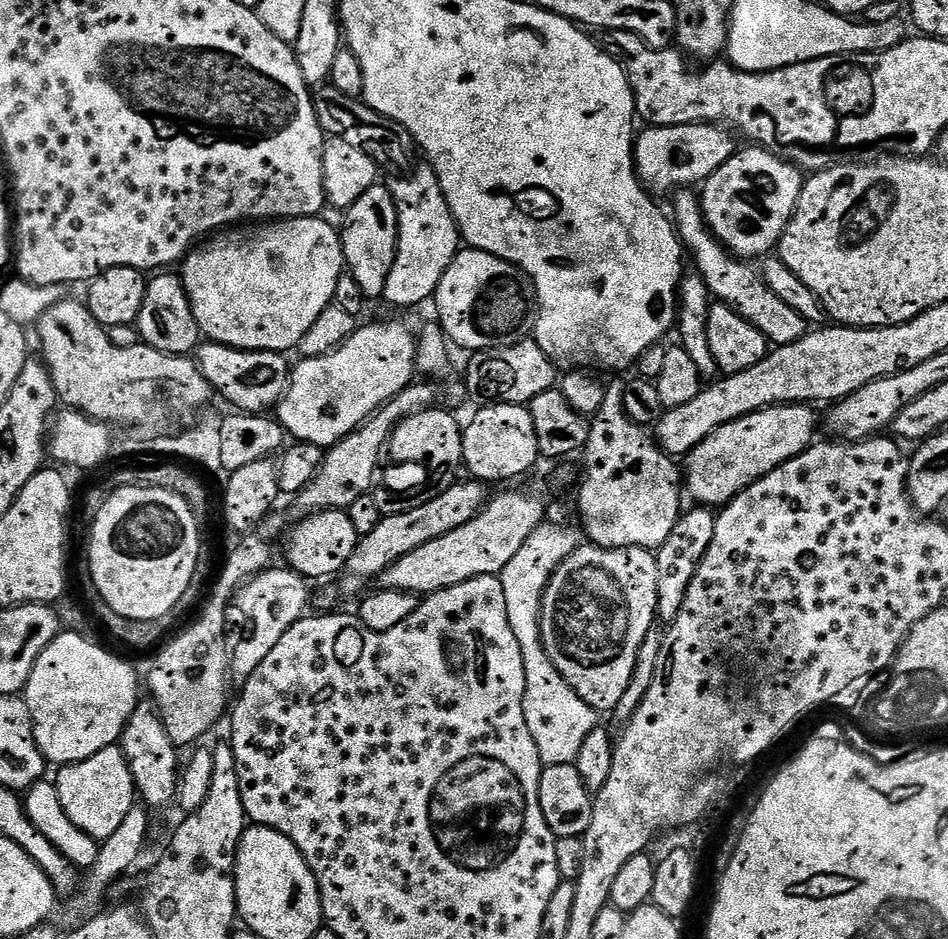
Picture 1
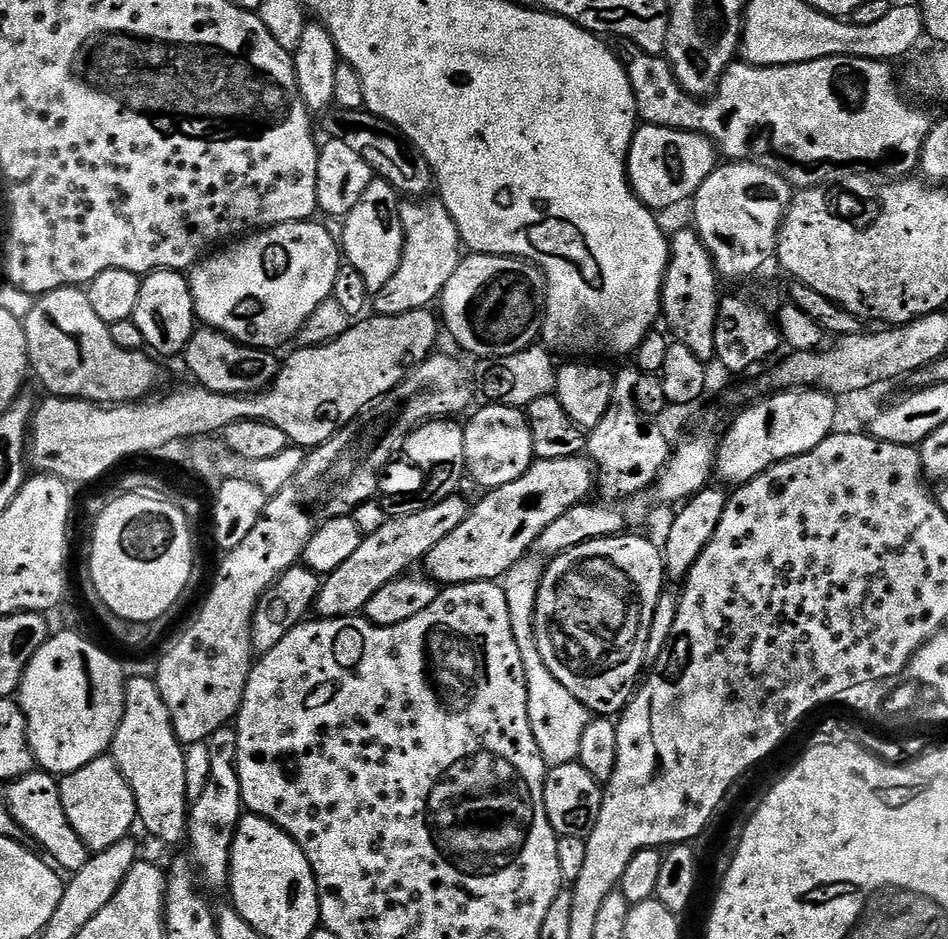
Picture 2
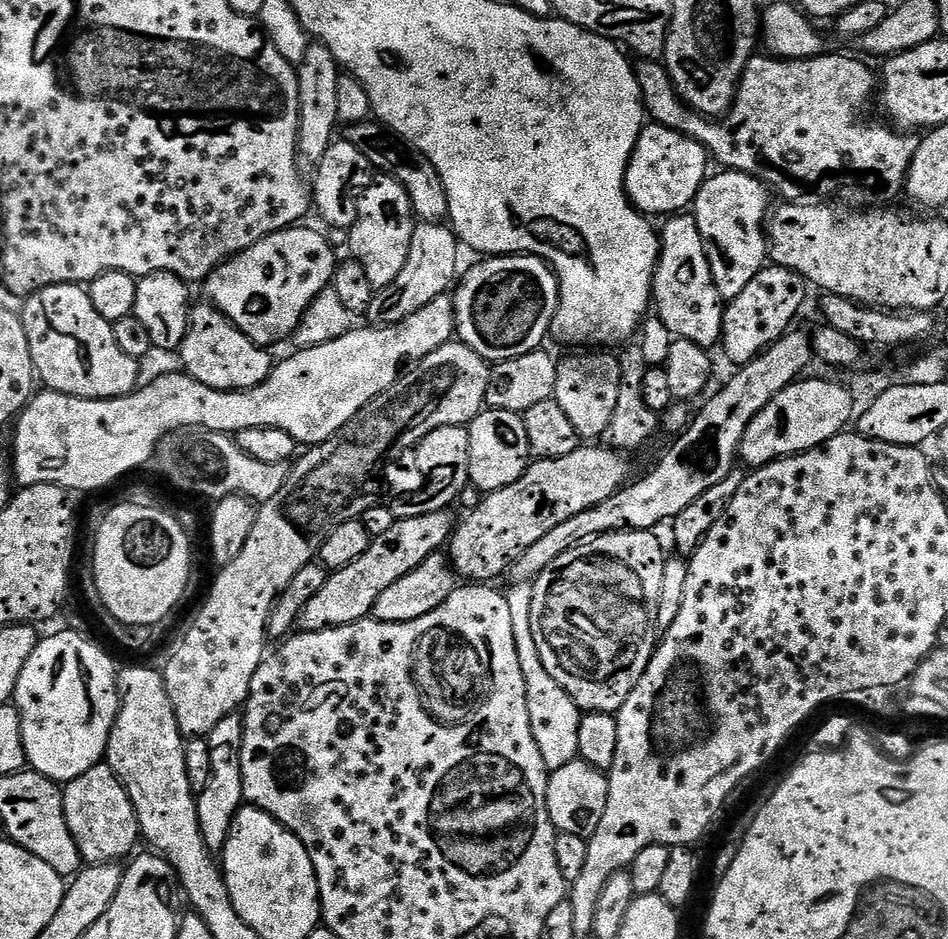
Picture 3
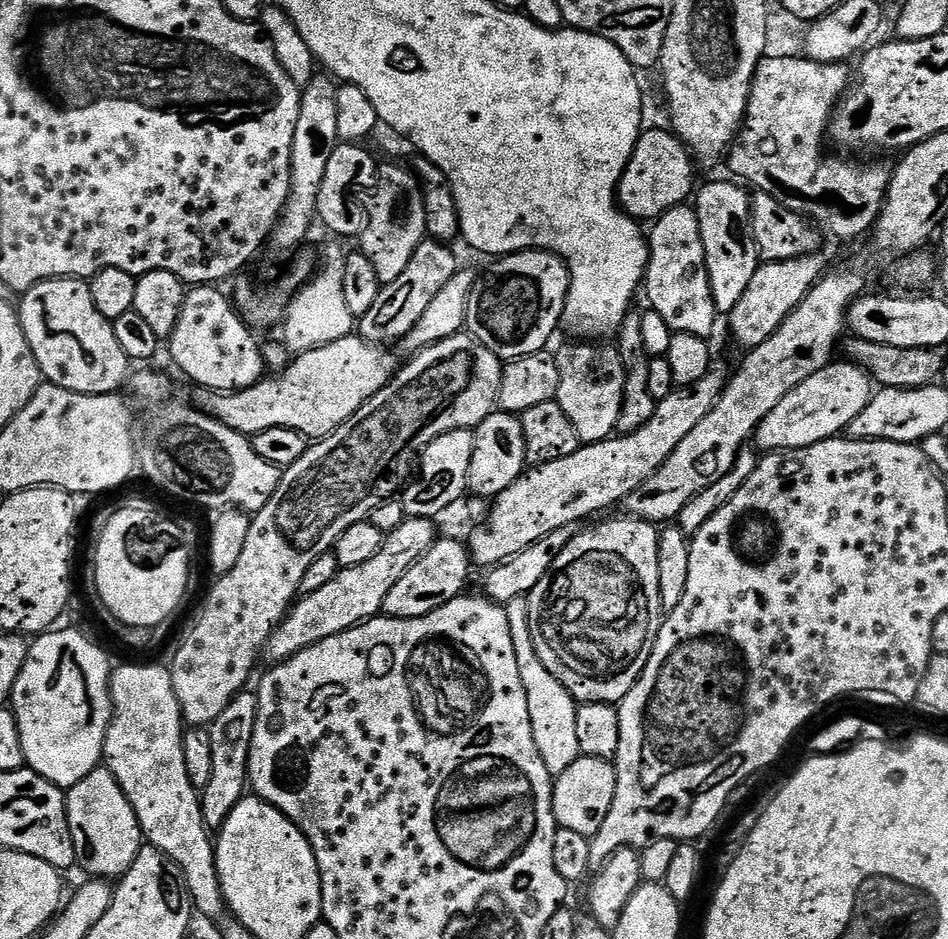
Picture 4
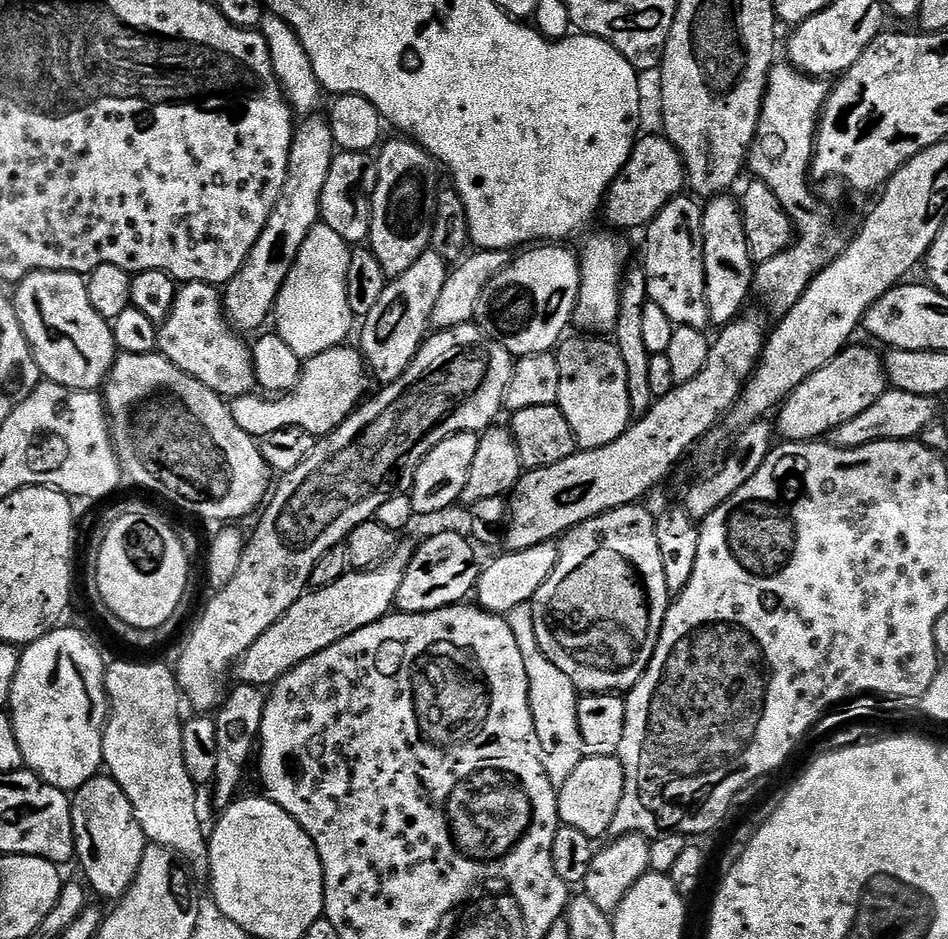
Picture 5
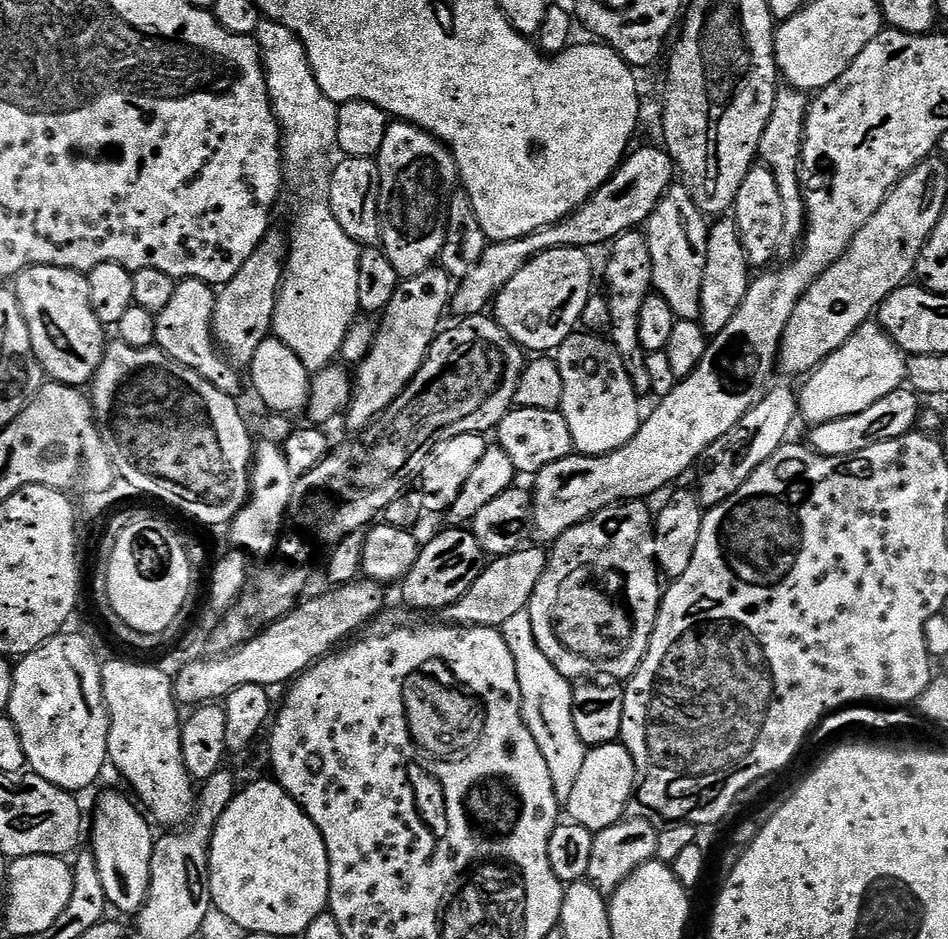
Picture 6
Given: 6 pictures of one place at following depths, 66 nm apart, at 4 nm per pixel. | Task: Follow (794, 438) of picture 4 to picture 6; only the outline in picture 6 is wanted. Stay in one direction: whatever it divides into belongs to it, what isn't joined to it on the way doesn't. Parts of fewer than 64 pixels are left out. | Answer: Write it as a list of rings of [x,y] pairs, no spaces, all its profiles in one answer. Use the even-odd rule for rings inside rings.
[[[869,322],[863,324],[842,346],[838,346],[838,350],[834,350],[834,354],[824,359],[813,372],[807,373],[803,381],[805,384],[798,388],[798,412],[808,426],[815,426],[822,422],[834,422],[850,414],[862,414],[862,410],[874,406],[878,398],[886,398],[886,394],[901,388],[905,380],[905,353],[901,352],[900,347],[885,334],[879,323]]]

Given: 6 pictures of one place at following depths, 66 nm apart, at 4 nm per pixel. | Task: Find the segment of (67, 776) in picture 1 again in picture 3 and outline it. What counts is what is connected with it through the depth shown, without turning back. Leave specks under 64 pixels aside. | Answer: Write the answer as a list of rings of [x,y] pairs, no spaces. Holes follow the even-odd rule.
[[[107,763],[95,764],[93,768],[86,770],[86,774],[67,781],[63,785],[62,791],[64,793],[66,822],[70,826],[70,834],[74,834],[74,842],[78,846],[81,861],[85,865],[114,864],[123,861],[123,856],[129,855],[128,857],[131,857],[133,855],[132,847],[135,846],[136,840],[141,839],[140,823],[122,782],[116,777],[114,770],[108,767]]]

